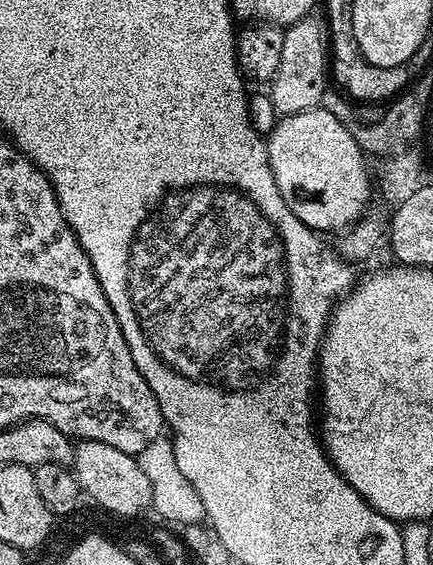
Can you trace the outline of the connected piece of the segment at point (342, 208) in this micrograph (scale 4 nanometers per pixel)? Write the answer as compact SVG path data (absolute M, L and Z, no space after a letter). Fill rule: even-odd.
M321 108L296 112L279 117L270 134L265 139L268 160L272 168L272 176L276 180L276 188L280 188L280 196L292 208L294 215L307 228L315 232L349 230L359 218L367 213L366 205L370 202L370 174L366 171L367 155L352 140L348 128L332 116L332 112Z

